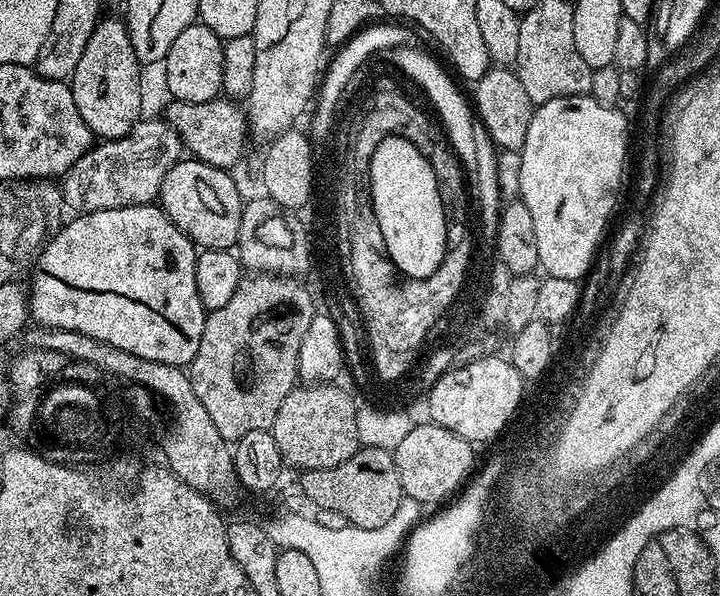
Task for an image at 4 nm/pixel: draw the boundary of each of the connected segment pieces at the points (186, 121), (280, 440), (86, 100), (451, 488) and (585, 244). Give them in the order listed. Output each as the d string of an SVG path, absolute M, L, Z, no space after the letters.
M217 98L210 102L172 100L169 105L166 119L180 133L185 149L195 159L215 168L235 169L244 152L244 139L250 136L245 109L237 101L231 98Z
M332 382L297 386L290 394L286 394L286 402L278 410L271 426L274 442L278 444L278 453L283 463L290 469L303 470L305 468L329 468L338 466L338 462L346 462L346 458L353 456L362 445L358 436L358 418L356 417L358 404L351 400L346 393Z
M105 15L96 22L96 28L90 34L90 42L86 42L86 50L82 50L82 58L78 58L78 66L74 70L70 87L74 94L74 106L78 106L78 114L82 114L82 122L90 126L93 137L101 141L117 140L129 136L132 127L142 119L140 111L144 108L144 92L140 89L140 71L142 65L130 46L128 25L123 19Z
M417 423L394 451L404 495L414 498L422 506L440 506L449 498L455 497L465 481L473 475L472 448L469 441L440 424Z
M571 96L570 98L554 98L550 102L539 105L538 108L538 132L540 128L540 156L536 156L536 135L535 127L526 130L526 142L519 153L522 160L521 188L519 199L530 210L530 218L534 218L534 234L538 237L538 258L540 268L545 273L554 278L570 278L571 280L583 281L583 276L592 268L592 259L596 256L596 247L600 244L600 239L604 236L604 227L608 224L608 219L612 216L612 211L616 208L616 199L620 196L620 183L624 180L624 163L628 160L628 120L623 116L621 109L616 106L599 104L594 97Z

